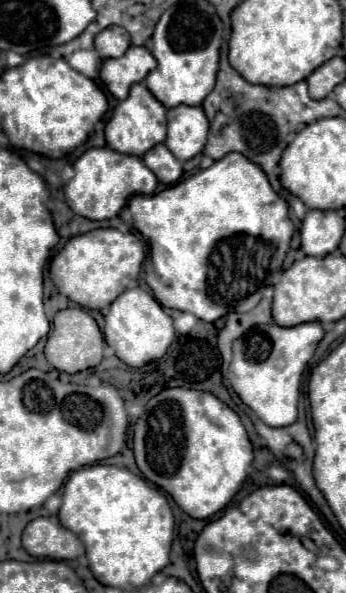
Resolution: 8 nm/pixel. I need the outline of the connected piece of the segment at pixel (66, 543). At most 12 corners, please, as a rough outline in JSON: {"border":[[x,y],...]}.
{"border":[[49,518],[25,526],[31,556],[75,560],[81,540]]}

